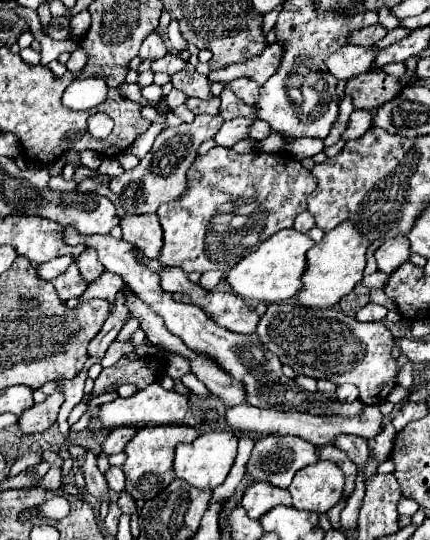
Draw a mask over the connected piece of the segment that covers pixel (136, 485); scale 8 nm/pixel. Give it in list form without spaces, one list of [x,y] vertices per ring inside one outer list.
[[[145,425],[137,429],[135,437],[125,445],[127,461],[121,467],[127,475],[125,491],[137,501],[147,501],[159,495],[159,491],[163,491],[175,479],[173,453],[177,443],[191,443],[193,439],[197,439],[197,435],[197,429],[187,425]]]

